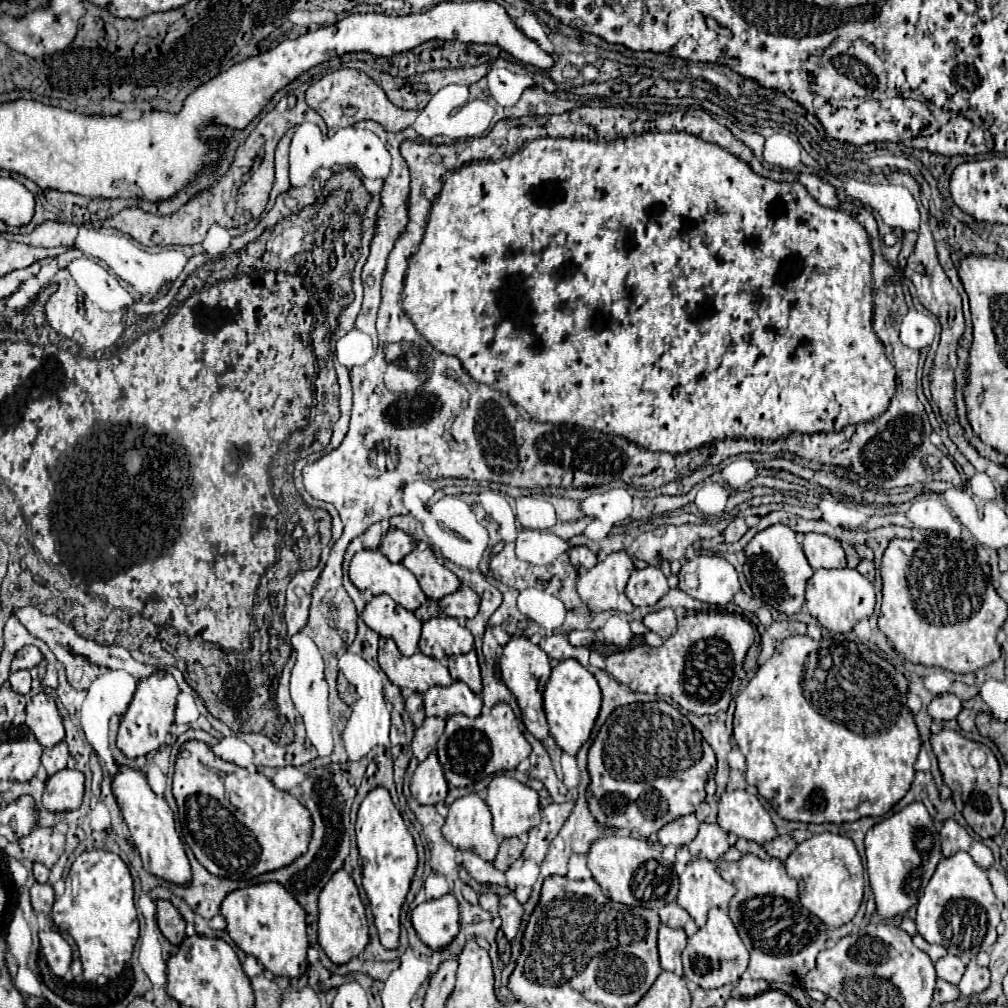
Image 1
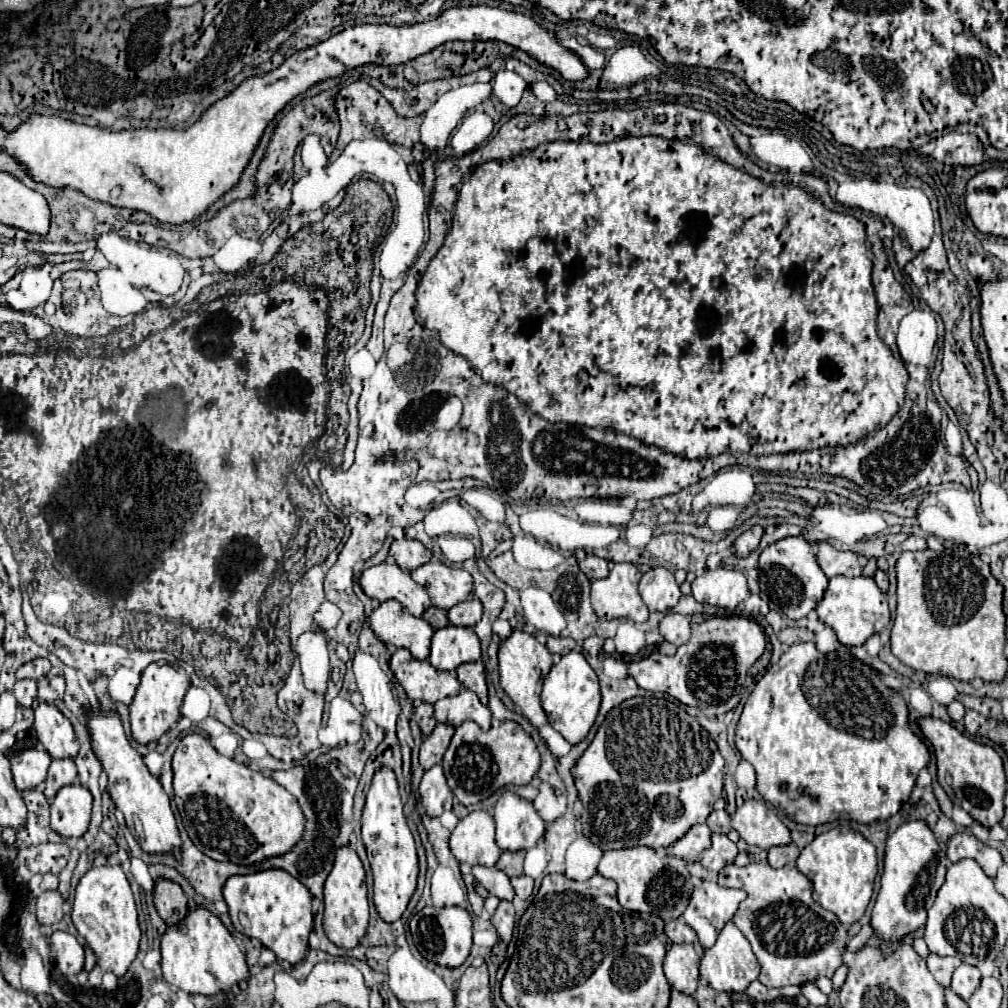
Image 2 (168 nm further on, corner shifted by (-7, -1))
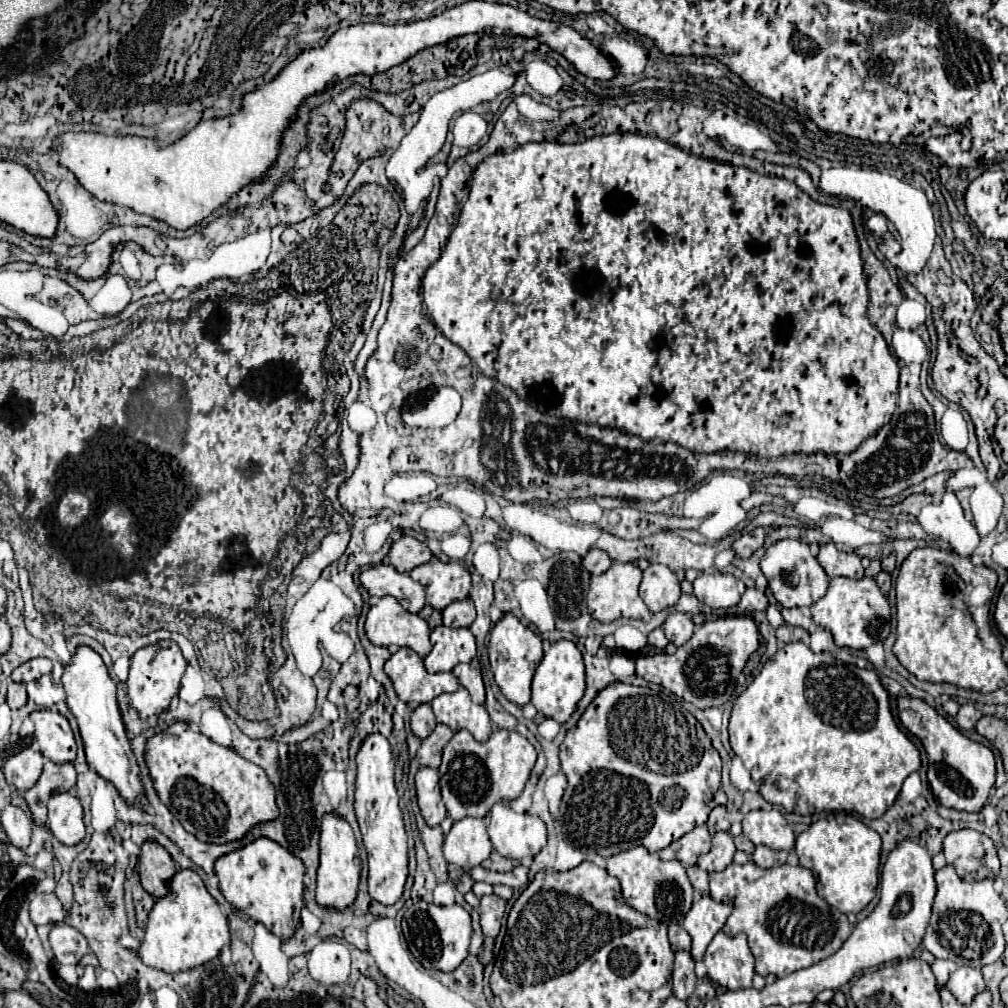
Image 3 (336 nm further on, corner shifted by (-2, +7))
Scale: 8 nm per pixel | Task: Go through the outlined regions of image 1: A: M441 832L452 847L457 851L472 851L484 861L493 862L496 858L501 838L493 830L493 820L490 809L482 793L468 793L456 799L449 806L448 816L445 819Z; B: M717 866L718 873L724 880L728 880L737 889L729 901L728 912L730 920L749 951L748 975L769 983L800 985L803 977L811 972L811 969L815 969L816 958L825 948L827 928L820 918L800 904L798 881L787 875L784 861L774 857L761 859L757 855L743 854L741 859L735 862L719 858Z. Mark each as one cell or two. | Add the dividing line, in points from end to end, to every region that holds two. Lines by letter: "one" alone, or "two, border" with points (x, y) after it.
A: one
B: one

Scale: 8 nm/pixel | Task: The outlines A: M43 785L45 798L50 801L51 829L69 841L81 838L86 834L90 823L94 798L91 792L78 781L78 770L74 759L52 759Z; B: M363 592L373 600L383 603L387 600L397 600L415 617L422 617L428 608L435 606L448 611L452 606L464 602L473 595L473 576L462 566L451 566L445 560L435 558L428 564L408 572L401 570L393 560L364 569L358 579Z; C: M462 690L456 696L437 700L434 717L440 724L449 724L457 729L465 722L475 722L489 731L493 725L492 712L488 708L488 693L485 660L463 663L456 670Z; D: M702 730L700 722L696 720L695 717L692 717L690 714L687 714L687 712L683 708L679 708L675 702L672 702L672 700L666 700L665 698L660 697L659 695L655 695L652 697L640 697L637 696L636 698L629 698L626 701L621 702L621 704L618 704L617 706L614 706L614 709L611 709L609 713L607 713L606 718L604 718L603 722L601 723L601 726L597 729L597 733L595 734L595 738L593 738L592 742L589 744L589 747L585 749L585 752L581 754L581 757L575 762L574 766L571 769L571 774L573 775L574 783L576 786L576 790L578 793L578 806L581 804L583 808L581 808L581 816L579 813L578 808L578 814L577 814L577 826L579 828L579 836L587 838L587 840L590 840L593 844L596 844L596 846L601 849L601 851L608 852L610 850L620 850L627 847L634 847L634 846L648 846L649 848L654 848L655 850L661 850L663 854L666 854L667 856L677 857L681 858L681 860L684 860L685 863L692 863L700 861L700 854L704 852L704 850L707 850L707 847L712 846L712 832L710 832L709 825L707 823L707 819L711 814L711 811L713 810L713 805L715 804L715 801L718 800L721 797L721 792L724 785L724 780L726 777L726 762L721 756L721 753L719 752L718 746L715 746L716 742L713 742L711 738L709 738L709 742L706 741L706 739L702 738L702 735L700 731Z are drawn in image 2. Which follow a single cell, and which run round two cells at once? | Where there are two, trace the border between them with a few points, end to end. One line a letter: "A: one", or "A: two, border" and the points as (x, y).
A: two, border (77, 781), (75, 780), (65, 785), (51, 801)
B: two, border (410, 572), (410, 577), (426, 591), (432, 604)
C: two, border (462, 687), (470, 689), (486, 705)
D: two, border (705, 823), (693, 825), (679, 839), (661, 850)

